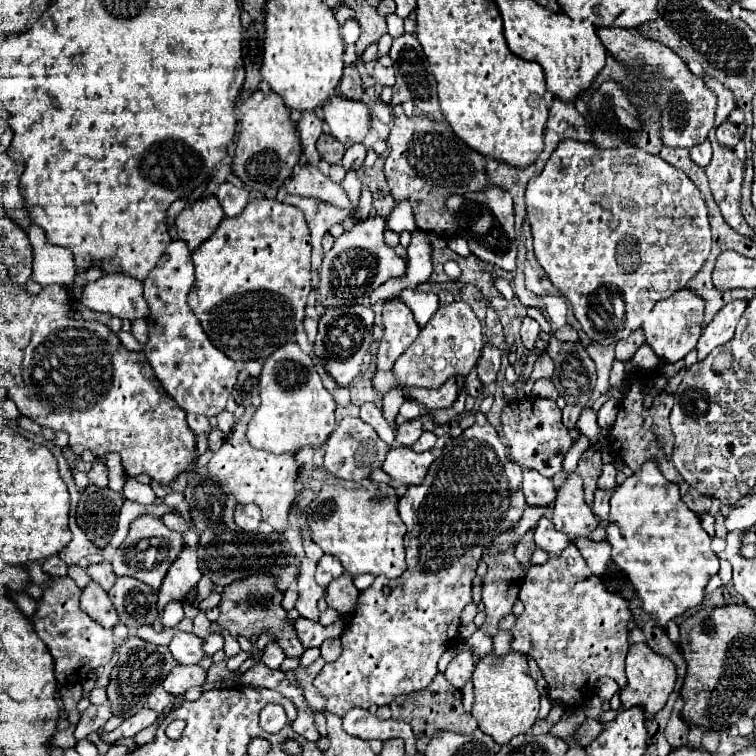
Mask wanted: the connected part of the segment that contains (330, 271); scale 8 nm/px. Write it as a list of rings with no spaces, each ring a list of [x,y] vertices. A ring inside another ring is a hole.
[[[370,216],[364,222],[358,222],[352,230],[344,232],[336,238],[330,252],[324,254],[322,266],[318,270],[320,284],[316,288],[320,310],[328,310],[328,306],[352,306],[352,304],[368,304],[368,296],[392,278],[400,278],[406,272],[406,262],[400,258],[390,246],[384,244],[386,222],[380,216]]]

